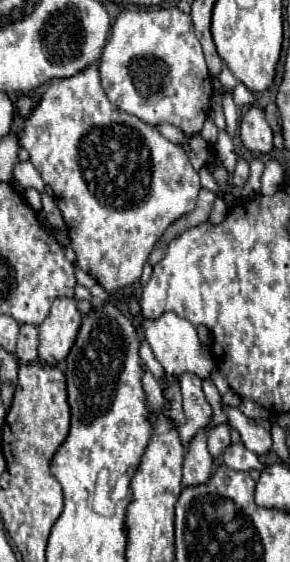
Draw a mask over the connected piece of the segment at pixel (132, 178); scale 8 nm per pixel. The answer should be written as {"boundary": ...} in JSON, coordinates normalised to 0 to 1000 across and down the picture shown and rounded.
{"boundary":[[[321,112],[317,117],[290,121],[283,128],[255,132],[248,139],[193,139],[183,141],[152,167],[138,171],[138,181],[124,189],[124,196],[97,206],[97,214],[83,217],[83,228],[76,228],[76,238],[69,238],[69,260],[90,263],[103,270],[103,288],[117,292],[117,299],[138,306],[152,327],[166,327],[179,338],[186,338],[186,356],[200,363],[200,370],[214,374],[214,384],[228,391],[228,406],[234,406],[234,423],[241,423],[241,438],[248,445],[262,448],[262,463],[276,470],[276,477],[290,484],[310,484],[352,512],[366,516],[414,516],[428,509],[448,509],[462,502],[483,498],[490,491],[490,477],[531,441],[531,434],[545,431],[545,423],[566,416],[566,409],[621,384],[648,381],[669,374],[676,367],[676,352],[683,352],[683,338],[690,338],[690,317],[683,317],[683,306],[669,302],[669,295],[655,292],[655,281],[648,274],[634,270],[628,260],[614,256],[593,256],[586,249],[572,249],[538,228],[483,217],[469,206],[448,206],[448,203],[428,203],[414,199],[359,167],[352,153],[345,153],[345,139],[338,139],[338,114]]]}

